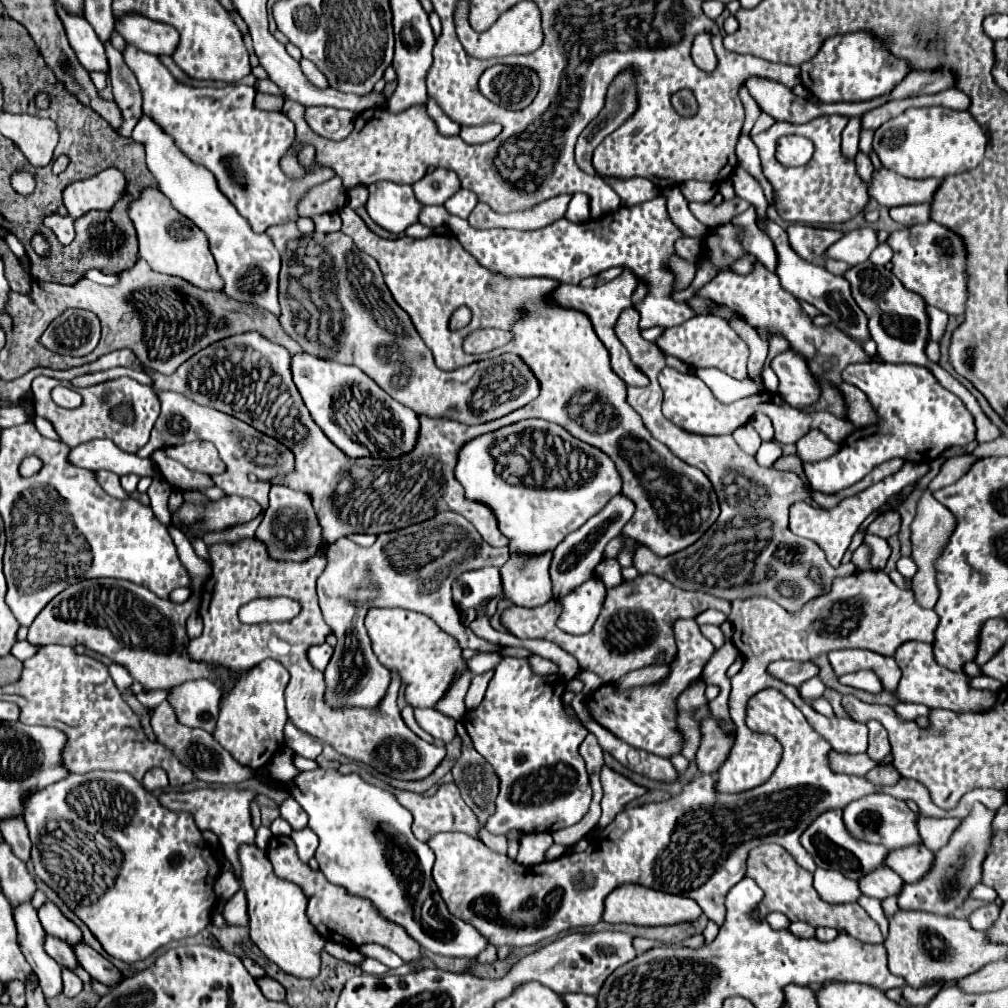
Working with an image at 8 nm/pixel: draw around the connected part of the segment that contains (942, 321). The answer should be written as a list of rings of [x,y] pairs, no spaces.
[[[929,308],[929,330],[931,330],[931,340],[939,342],[945,334],[947,328],[947,314],[943,310]]]

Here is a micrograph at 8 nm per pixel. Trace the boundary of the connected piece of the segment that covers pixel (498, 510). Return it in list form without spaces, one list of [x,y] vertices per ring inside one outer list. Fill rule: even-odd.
[[[517,422],[511,426],[505,426],[497,432],[479,436],[471,442],[467,442],[459,452],[459,462],[455,466],[455,478],[463,484],[467,498],[479,500],[495,510],[495,516],[499,520],[499,530],[511,538],[511,552],[523,552],[523,554],[541,554],[547,550],[553,550],[567,534],[577,530],[581,524],[585,524],[593,514],[597,514],[615,494],[621,492],[623,482],[617,474],[615,462],[595,446],[589,446],[571,434],[565,434],[565,442],[569,438],[569,444],[573,448],[579,448],[587,456],[595,460],[595,470],[581,486],[573,490],[545,490],[545,488],[529,488],[529,486],[517,486],[509,484],[503,476],[497,474],[497,460],[491,454],[491,448],[497,444],[499,438],[507,438],[509,434],[523,434],[527,430],[525,422]]]

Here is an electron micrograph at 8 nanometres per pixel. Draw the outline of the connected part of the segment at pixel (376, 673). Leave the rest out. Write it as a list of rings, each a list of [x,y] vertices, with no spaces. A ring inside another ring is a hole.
[[[439,512],[427,522],[389,532],[379,534],[377,542],[369,548],[357,546],[349,538],[339,538],[333,544],[327,544],[325,548],[325,570],[317,580],[317,594],[319,594],[319,606],[325,616],[325,622],[333,628],[337,636],[337,646],[333,652],[333,658],[325,670],[325,704],[331,708],[377,708],[381,698],[385,698],[391,674],[389,670],[377,660],[377,656],[371,650],[371,642],[367,636],[367,630],[363,626],[363,618],[367,608],[371,606],[401,606],[407,610],[423,612],[431,616],[445,632],[449,634],[461,634],[461,616],[457,612],[457,606],[451,602],[451,584],[457,580],[463,572],[495,566],[501,568],[505,560],[509,558],[509,548],[493,548],[483,538],[479,540],[479,532],[459,514],[455,512]]]

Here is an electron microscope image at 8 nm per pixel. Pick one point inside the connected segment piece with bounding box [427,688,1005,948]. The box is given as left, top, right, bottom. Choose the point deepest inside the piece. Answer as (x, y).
(696, 844)

